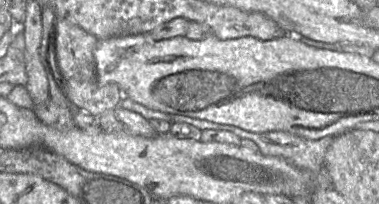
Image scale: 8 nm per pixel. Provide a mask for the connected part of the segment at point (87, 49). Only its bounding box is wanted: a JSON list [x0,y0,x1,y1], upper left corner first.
[56,18,125,117]

